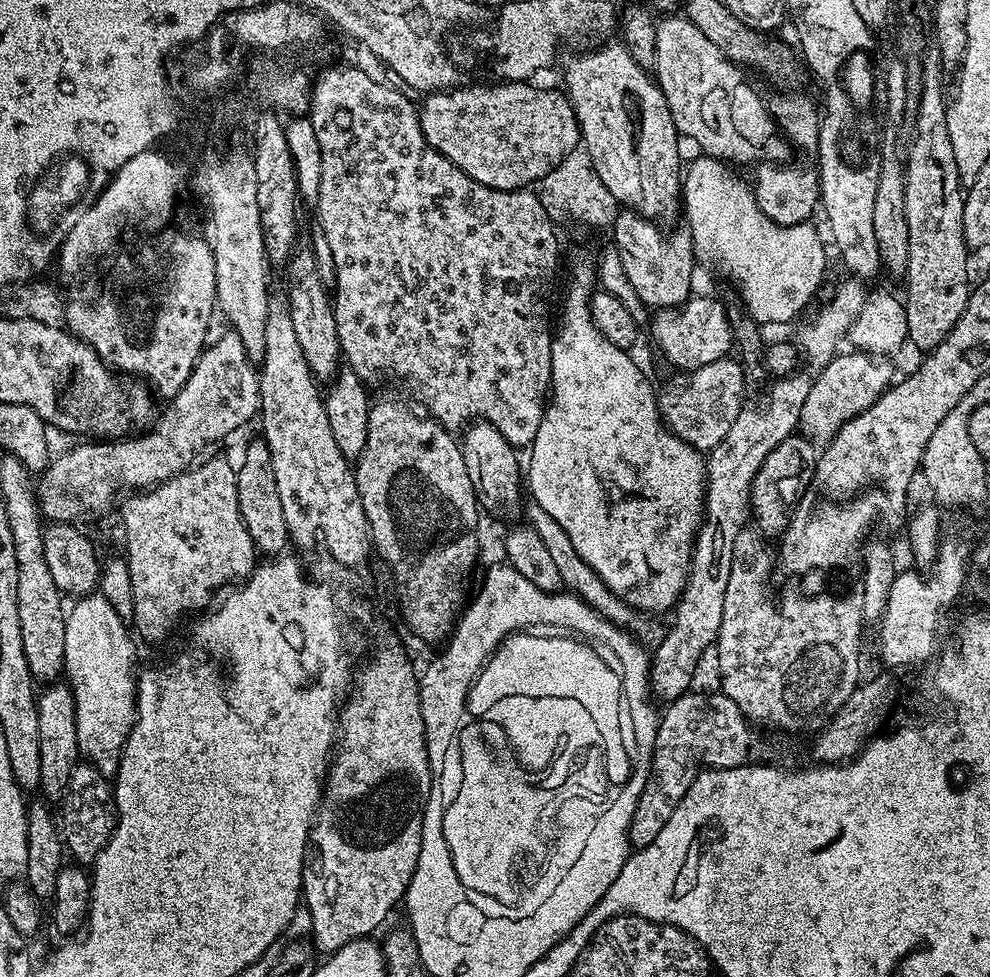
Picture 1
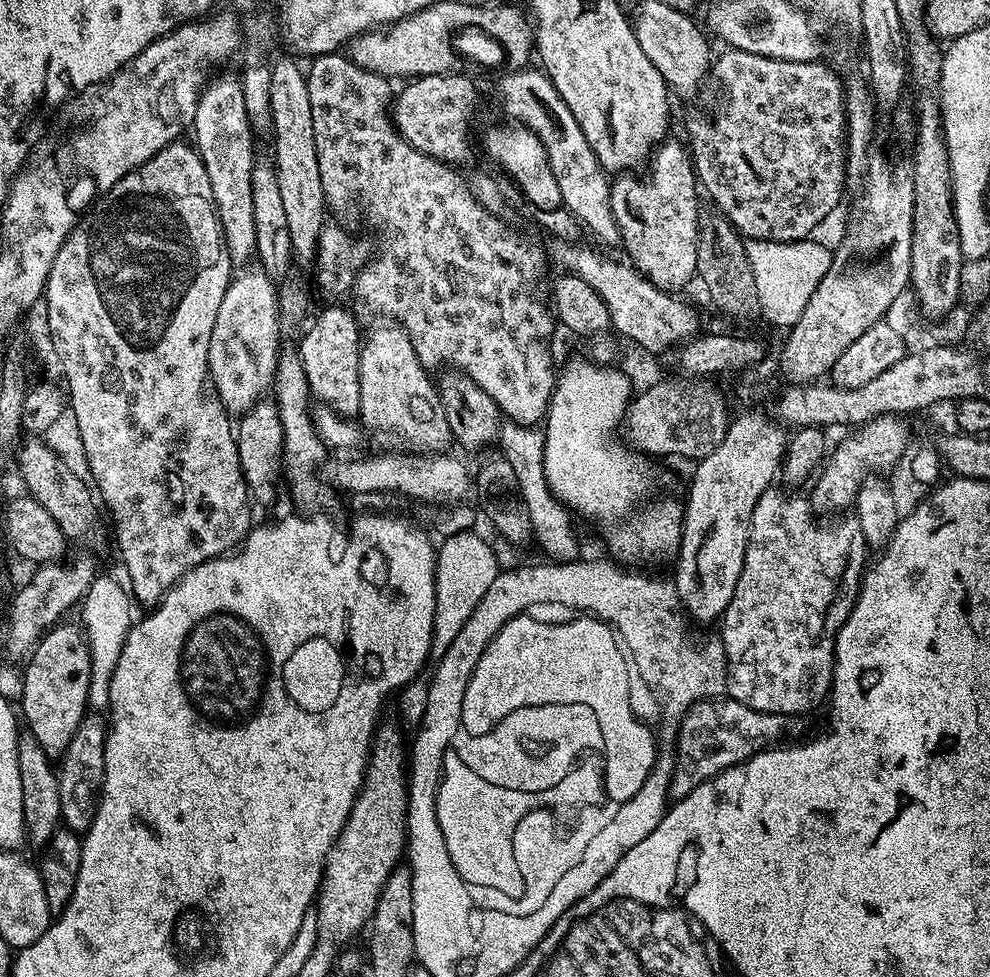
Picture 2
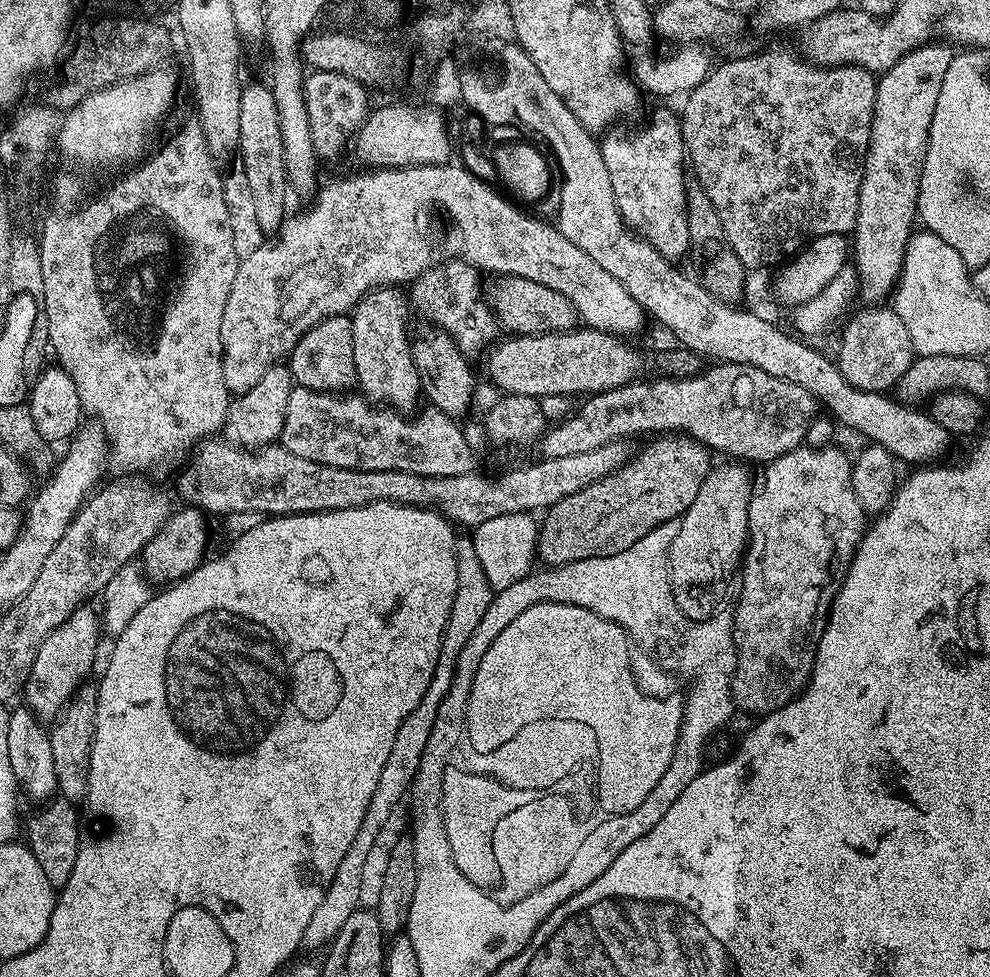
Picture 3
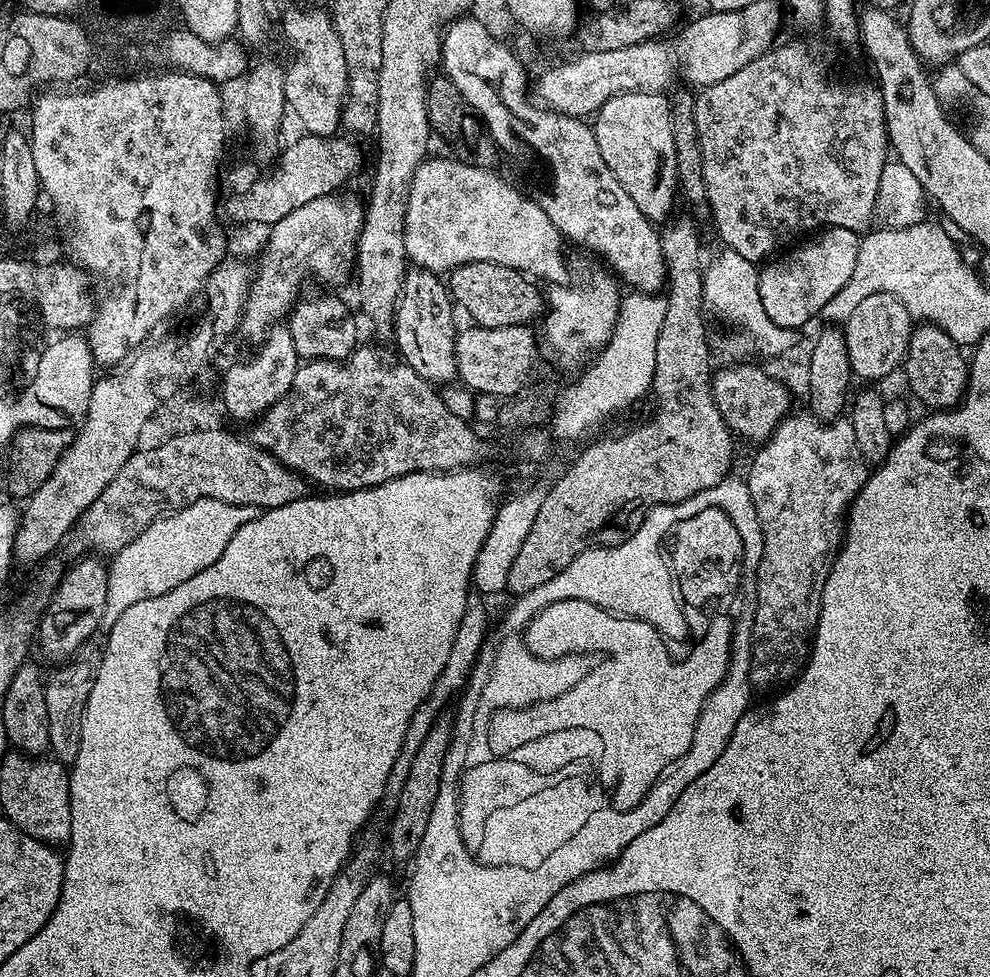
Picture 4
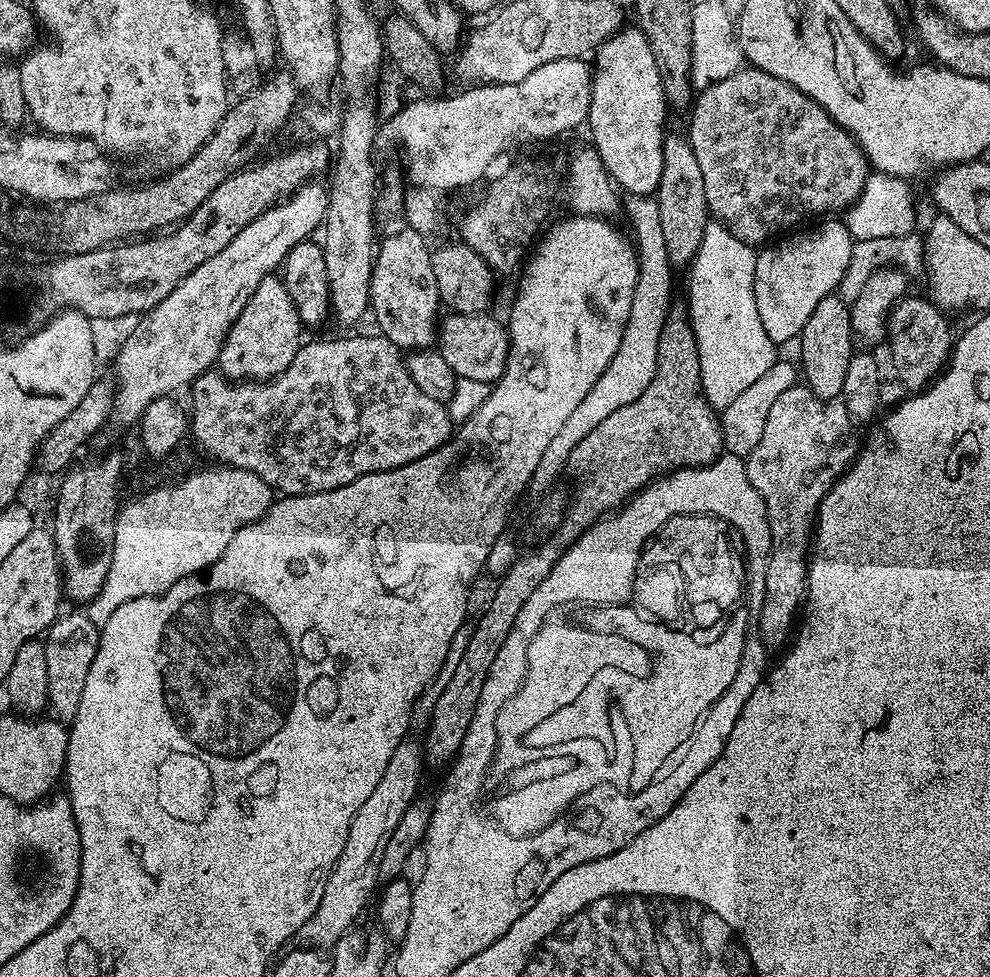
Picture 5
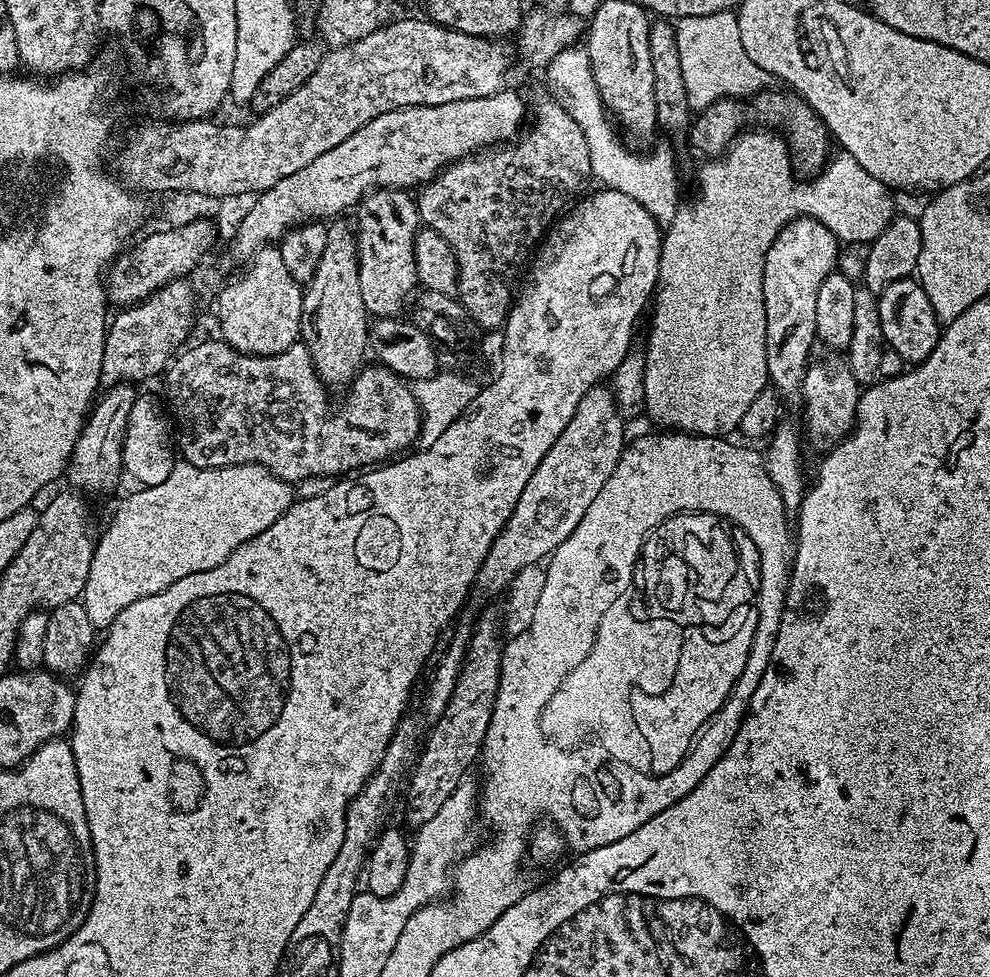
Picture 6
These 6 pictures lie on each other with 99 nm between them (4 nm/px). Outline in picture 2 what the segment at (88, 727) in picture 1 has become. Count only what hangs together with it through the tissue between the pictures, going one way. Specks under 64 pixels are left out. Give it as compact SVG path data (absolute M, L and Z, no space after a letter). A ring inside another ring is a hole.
M104 574L97 575L95 582L80 604L81 627L85 630L88 648L91 650L91 682L88 691L88 703L91 709L105 709L109 700L109 684L113 678L114 667L121 657L122 646L134 620L130 610L132 600L125 585Z

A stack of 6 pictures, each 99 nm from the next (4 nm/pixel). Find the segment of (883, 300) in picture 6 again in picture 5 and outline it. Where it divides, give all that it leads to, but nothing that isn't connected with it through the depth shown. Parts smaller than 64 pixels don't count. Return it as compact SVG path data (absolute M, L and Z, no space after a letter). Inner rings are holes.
M905 295L889 312L886 344L892 347L892 364L901 386L915 394L923 392L947 368L952 357L954 331L944 317L947 315L931 299L912 295Z

